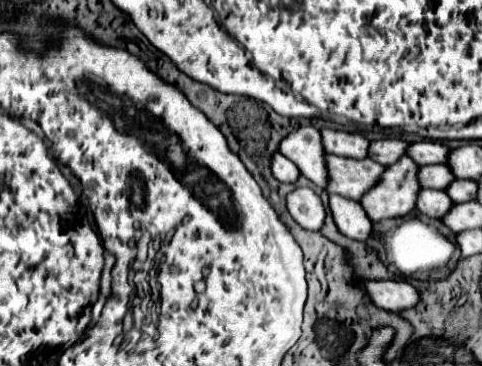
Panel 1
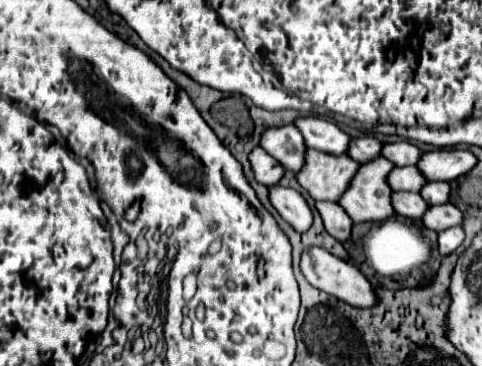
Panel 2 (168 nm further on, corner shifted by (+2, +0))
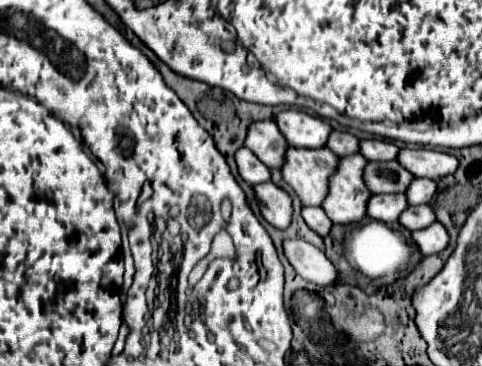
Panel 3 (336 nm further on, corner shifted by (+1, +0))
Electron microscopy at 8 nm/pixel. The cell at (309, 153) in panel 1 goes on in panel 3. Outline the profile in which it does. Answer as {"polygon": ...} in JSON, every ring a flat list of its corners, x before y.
{"polygon":[[258,121,248,129,246,147,252,149,268,167,282,167,284,151,288,151,288,141,284,135,280,135,280,129,274,121]]}

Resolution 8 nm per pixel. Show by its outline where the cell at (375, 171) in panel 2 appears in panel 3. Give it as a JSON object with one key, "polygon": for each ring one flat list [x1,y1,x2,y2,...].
{"polygon":[[360,153,340,159,336,173,330,179,328,197,322,203,326,215,334,223,352,225,366,217,368,199,372,193,362,179,364,163,368,163,368,159,364,159]]}

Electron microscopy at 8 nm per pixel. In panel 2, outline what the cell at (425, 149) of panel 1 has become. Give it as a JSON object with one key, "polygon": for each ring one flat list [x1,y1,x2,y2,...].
{"polygon":[[397,141,397,143,385,143,381,149,381,155,389,159,393,165,415,165,419,161,421,149,411,145,409,141]]}

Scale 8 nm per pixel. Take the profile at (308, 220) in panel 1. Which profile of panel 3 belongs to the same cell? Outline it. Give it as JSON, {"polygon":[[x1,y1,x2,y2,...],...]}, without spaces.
{"polygon":[[272,181,256,185,254,191,256,191,256,199,260,203,260,211,262,211,264,219,278,229,288,229,292,223,290,195,284,189,276,187]]}

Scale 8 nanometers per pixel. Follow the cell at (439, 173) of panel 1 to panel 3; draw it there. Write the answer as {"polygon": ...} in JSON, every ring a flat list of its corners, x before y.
{"polygon":[[370,161,364,169,364,181,372,193,404,193,414,175,396,161]]}

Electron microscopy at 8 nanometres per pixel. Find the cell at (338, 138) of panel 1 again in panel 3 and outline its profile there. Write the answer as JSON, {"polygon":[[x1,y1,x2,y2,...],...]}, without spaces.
{"polygon":[[288,109,276,115,276,123,290,147,326,147,328,135,332,131,332,127,324,119,296,109]]}

